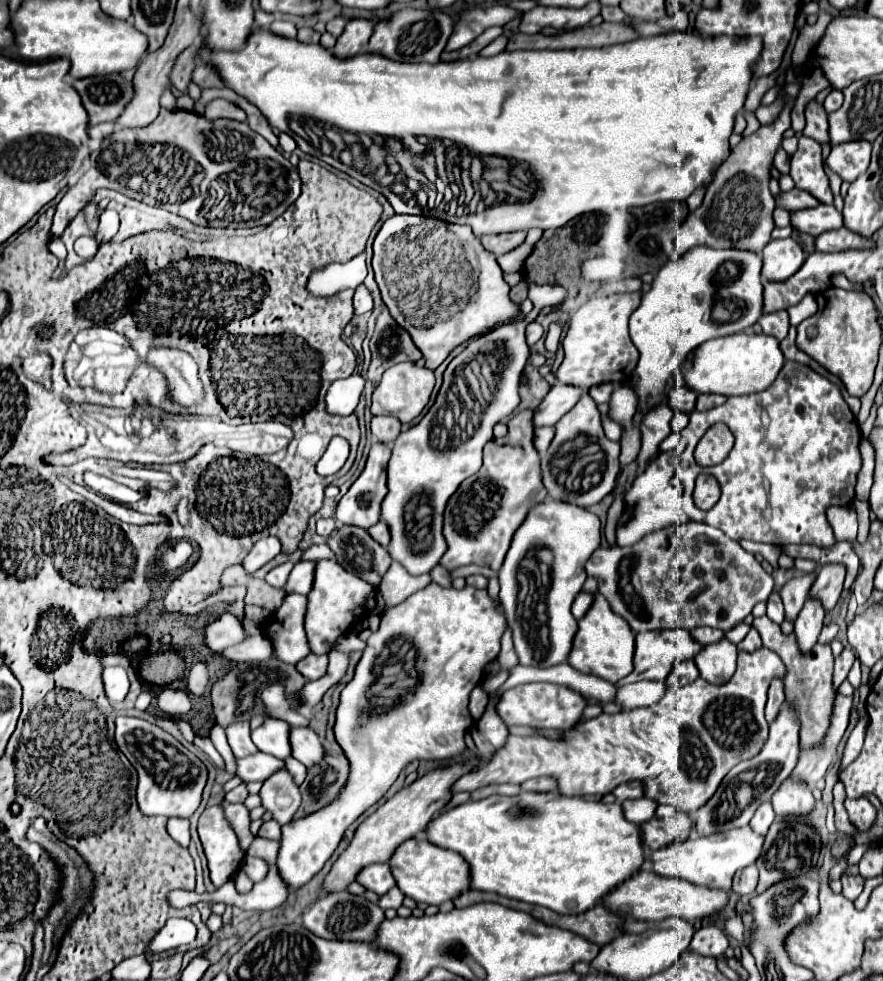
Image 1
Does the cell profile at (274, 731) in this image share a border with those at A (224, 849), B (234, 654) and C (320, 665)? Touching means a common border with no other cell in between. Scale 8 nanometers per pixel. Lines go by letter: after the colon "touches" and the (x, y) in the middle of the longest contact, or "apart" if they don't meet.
A: apart
B: apart
C: apart

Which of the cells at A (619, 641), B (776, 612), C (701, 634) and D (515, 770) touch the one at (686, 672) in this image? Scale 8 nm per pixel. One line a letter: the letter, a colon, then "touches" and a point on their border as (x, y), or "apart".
A: apart
B: apart
C: apart
D: touches (683, 684)

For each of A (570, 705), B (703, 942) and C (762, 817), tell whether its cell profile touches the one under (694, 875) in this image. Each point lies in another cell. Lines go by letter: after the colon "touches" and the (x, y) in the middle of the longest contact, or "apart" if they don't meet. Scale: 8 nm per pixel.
A: apart
B: apart
C: touches (755, 831)

